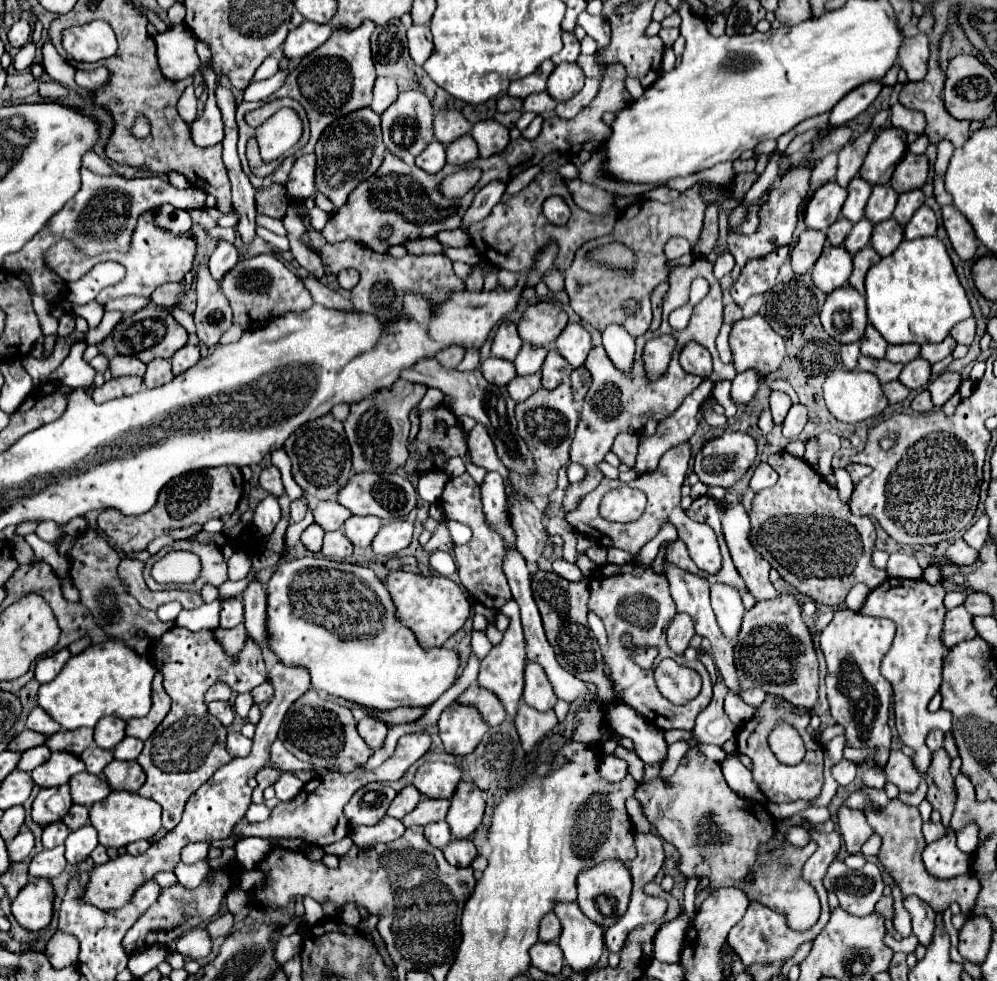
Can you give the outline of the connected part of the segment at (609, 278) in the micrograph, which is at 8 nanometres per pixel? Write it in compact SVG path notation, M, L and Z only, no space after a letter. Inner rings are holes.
M703 182L693 184L677 202L661 204L651 200L641 200L627 206L615 224L615 230L609 236L603 236L586 242L577 250L575 260L569 270L565 270L565 292L569 296L569 306L579 314L581 320L589 322L593 328L603 332L607 324L623 326L633 338L643 336L651 326L651 302L649 296L657 284L667 280L669 270L665 266L667 258L663 254L663 246L671 236L683 236L695 248L701 230L703 230L703 216L707 210L707 202L701 196ZM609 240L619 240L635 250L637 266L631 276L621 276L619 272L607 272L605 268L597 268L595 262L591 264L586 253L595 247L609 243Z

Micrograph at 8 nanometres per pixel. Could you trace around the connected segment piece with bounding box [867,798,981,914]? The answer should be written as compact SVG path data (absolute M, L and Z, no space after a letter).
M895 798L885 808L869 810L867 820L869 820L873 832L877 832L883 840L877 858L883 864L885 872L889 872L889 876L893 876L893 880L901 888L903 898L917 896L923 902L927 902L937 914L945 912L953 902L957 902L961 906L963 914L971 912L971 908L975 904L975 898L979 894L979 888L981 888L979 880L971 872L949 878L949 880L939 880L939 878L933 878L931 874L927 874L927 870L923 866L923 860L921 860L921 852L925 848L925 838L923 838L923 832L921 832L923 822L921 822L921 816L919 816L917 808L907 806L907 804L903 804Z

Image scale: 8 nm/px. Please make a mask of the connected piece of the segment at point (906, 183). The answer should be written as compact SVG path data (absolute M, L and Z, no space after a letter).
M907 152L893 172L891 186L899 194L915 190L915 188L923 188L927 180L927 170L929 170L929 160L925 154L917 156L917 154Z

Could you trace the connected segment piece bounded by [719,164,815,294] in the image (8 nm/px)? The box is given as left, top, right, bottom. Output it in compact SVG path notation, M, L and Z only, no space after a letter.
M799 164L799 168L789 168L787 174L779 176L779 180L769 188L769 196L767 200L759 206L759 232L753 232L751 236L743 236L739 232L729 232L727 234L727 244L735 256L735 268L731 270L731 274L727 274L725 278L721 278L721 288L723 294L729 292L731 284L737 280L739 270L745 266L745 262L749 258L759 258L765 256L767 252L775 250L777 246L785 246L791 242L793 230L797 226L797 212L801 202L805 200L807 192L809 192L809 180L811 180L811 172L813 172L815 164L811 164L811 168L803 168L803 164Z

